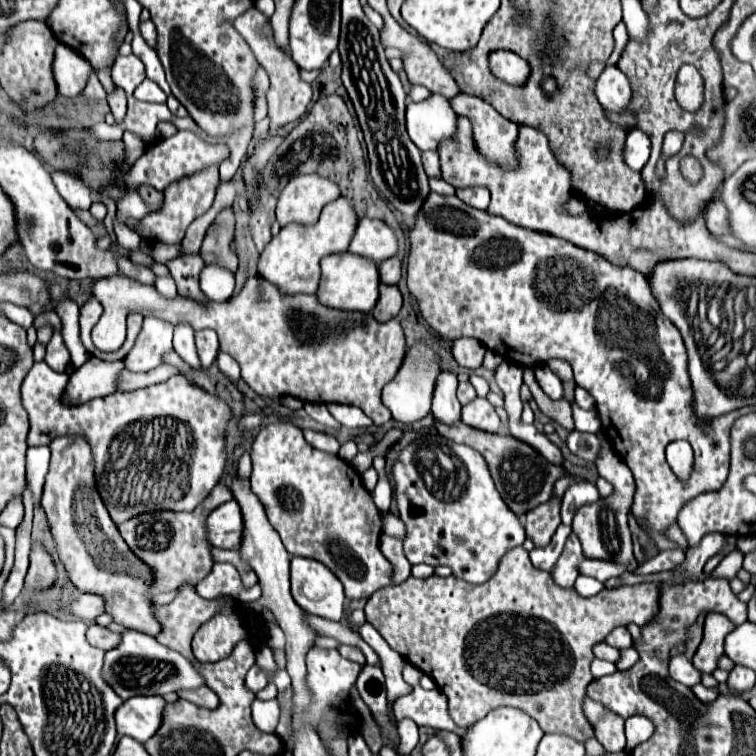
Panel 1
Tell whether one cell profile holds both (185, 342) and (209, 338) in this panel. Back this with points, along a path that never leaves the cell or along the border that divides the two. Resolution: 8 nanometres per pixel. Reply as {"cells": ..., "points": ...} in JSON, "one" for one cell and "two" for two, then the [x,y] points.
{"cells":"two","points":[[195,331],[196,348],[198,349],[198,354],[200,357],[201,369]]}

